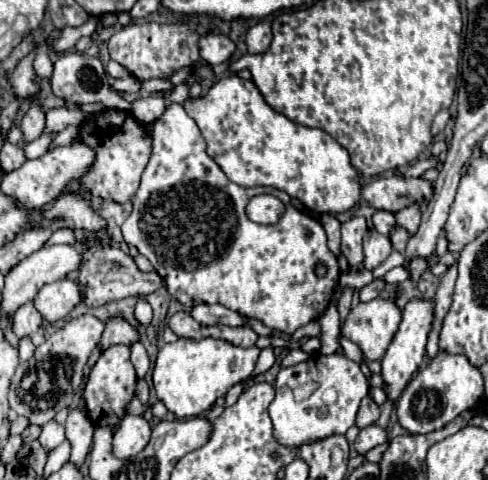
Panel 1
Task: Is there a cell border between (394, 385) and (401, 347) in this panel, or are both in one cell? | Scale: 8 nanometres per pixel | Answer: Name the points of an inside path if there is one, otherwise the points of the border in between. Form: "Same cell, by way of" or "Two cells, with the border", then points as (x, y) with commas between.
Same cell, by way of (388, 370)

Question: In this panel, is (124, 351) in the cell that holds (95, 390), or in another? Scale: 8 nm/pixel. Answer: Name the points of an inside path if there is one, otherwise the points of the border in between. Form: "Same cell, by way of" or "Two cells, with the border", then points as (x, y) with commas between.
Same cell, by way of (97, 380)

